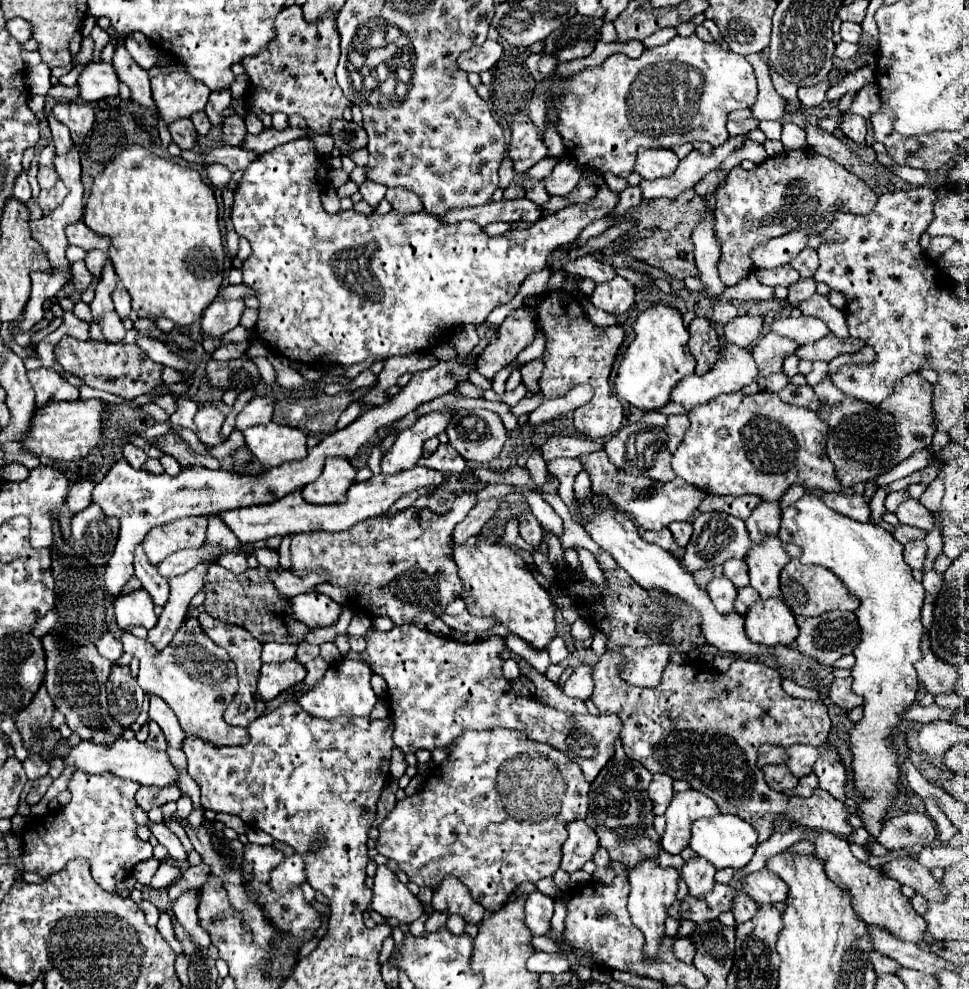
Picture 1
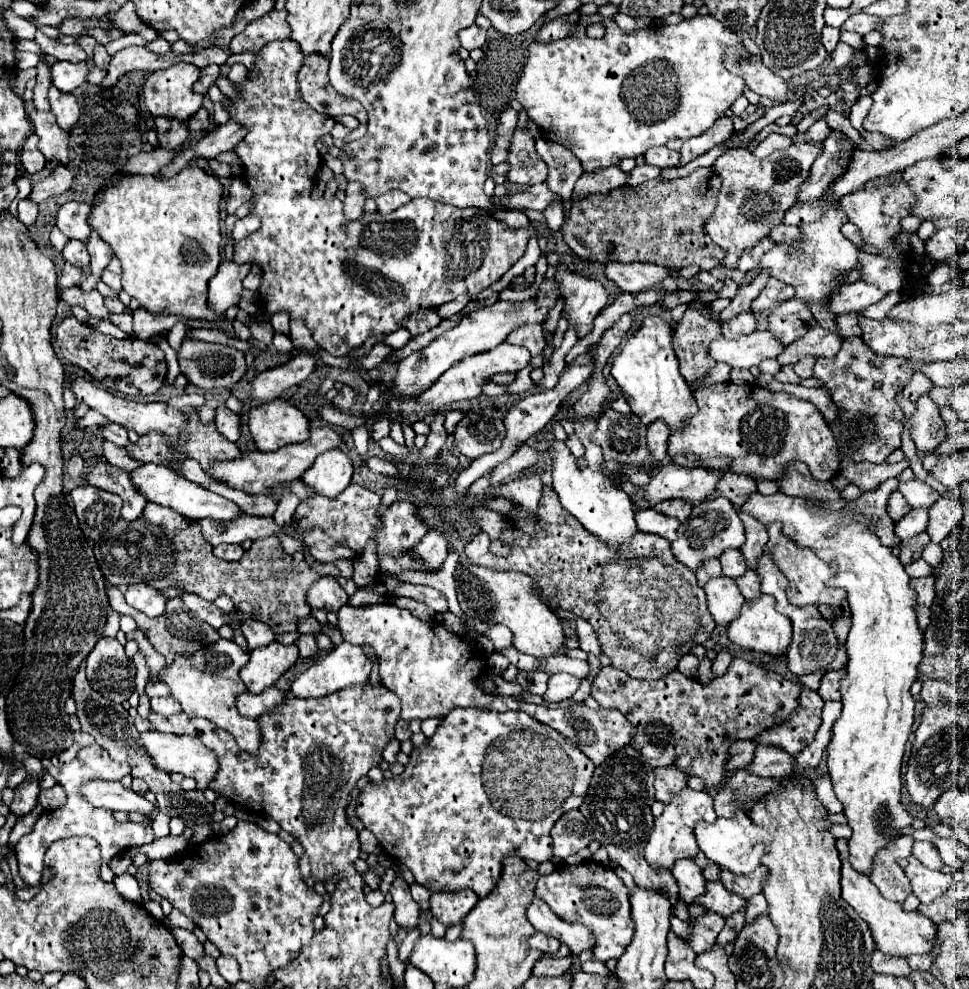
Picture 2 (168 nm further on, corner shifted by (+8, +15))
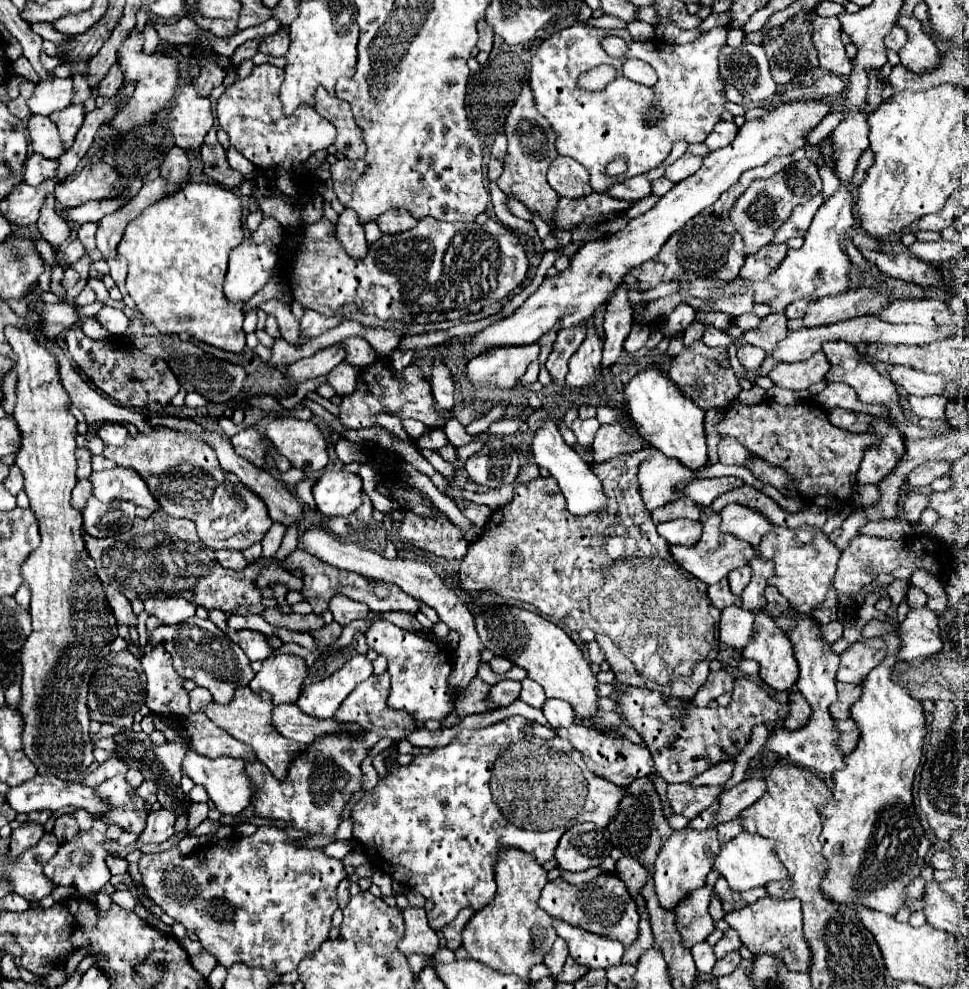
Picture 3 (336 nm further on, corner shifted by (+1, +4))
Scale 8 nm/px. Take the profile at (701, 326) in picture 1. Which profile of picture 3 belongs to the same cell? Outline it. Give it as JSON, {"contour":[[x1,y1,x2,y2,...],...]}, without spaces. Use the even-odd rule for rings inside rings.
{"contour":[[701,340,687,346,673,362,669,370,669,378,673,384,685,394,689,400,693,400,699,408,711,410,711,408,725,408,733,402,733,398,739,394,739,382,733,376,731,364,729,364,729,352,727,348,709,348]]}

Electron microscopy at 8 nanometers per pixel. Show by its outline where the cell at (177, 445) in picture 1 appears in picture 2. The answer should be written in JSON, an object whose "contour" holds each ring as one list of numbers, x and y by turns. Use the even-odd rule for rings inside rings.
{"contour":[[74,377,72,379,72,391,76,395,76,399,80,403,86,403,88,407,100,411,104,417,108,417,112,423,118,423,126,429,136,431,138,435,146,435,150,431,160,431,164,433,164,437,170,441,172,451,174,453,184,453,190,459,198,461,202,467,208,467,208,461,216,461,216,459,228,459,228,457,238,457,240,449,236,447,236,443,228,441,226,437,222,437,218,431,214,421,203,424,199,418,199,410,192,408,188,413,180,413,170,409,166,403,138,403,138,401,126,401,122,397,112,395,110,391,92,385,92,381,82,379,82,377],[180,437,186,437,186,443,180,441]]}

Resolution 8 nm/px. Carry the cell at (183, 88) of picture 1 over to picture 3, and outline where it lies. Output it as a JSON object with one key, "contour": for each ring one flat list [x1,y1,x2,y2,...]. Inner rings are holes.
{"contour":[[183,86,177,94,175,106,167,114,175,144,183,150,199,150,207,132,213,128,211,102,197,96,193,86]]}

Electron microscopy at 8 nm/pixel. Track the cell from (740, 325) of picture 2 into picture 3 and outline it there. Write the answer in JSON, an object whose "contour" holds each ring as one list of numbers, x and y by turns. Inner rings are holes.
{"contour":[[745,346,745,348,737,350,737,358,745,370,757,370,761,366,761,362,765,360,765,356,767,356,765,350,757,348,757,346]]}

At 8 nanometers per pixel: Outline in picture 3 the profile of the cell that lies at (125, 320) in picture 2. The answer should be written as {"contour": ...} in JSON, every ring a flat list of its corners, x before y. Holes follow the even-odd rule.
{"contour":[[103,306,95,318,97,318,97,322,99,322,105,330,109,330,113,336,127,332,129,322,131,322,121,310,115,310,115,308,109,308,109,306]]}

